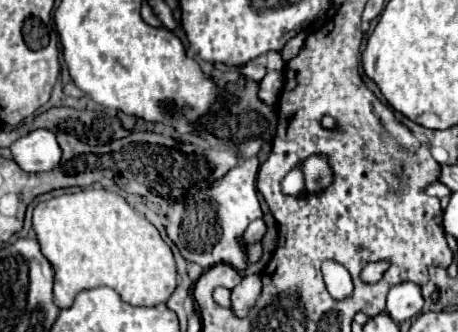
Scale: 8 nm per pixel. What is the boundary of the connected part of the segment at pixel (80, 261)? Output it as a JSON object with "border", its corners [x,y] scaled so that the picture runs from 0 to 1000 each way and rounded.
{"border":[[[179,569],[162,587],[127,587],[127,593],[114,593],[96,611],[83,611],[79,630],[74,630],[74,648],[70,648],[70,672],[74,672],[74,696],[79,696],[79,714],[87,726],[87,744],[92,744],[92,762],[100,768],[100,780],[109,780],[114,804],[118,804],[118,913],[131,925],[131,931],[144,931],[162,913],[162,895],[183,877],[183,870],[201,870],[201,864],[218,864],[218,858],[231,858],[231,864],[245,864],[275,913],[284,919],[345,919],[345,913],[362,913],[371,901],[371,889],[380,883],[384,870],[384,792],[380,792],[380,768],[371,756],[371,744],[358,732],[358,720],[349,714],[345,690],[314,654],[306,648],[301,636],[293,636],[279,605],[258,587],[258,581],[245,581],[245,575],[231,575],[231,569]]]}

